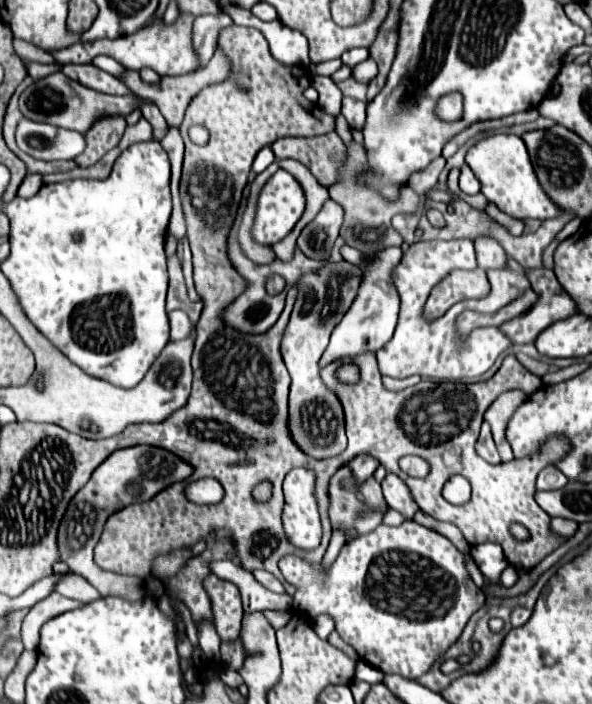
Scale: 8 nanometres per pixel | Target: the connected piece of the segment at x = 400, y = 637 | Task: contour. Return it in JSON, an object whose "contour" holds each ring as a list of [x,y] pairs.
{"contour":[[[413,520],[401,526],[379,524],[373,532],[359,534],[341,548],[327,570],[323,570],[321,562],[309,562],[297,554],[283,556],[279,568],[285,580],[297,588],[293,596],[295,610],[307,616],[329,614],[335,620],[335,630],[357,650],[361,660],[379,668],[383,674],[401,674],[405,678],[427,674],[445,656],[449,646],[455,644],[469,618],[485,604],[483,590],[473,584],[465,570],[463,554],[445,536]]]}

